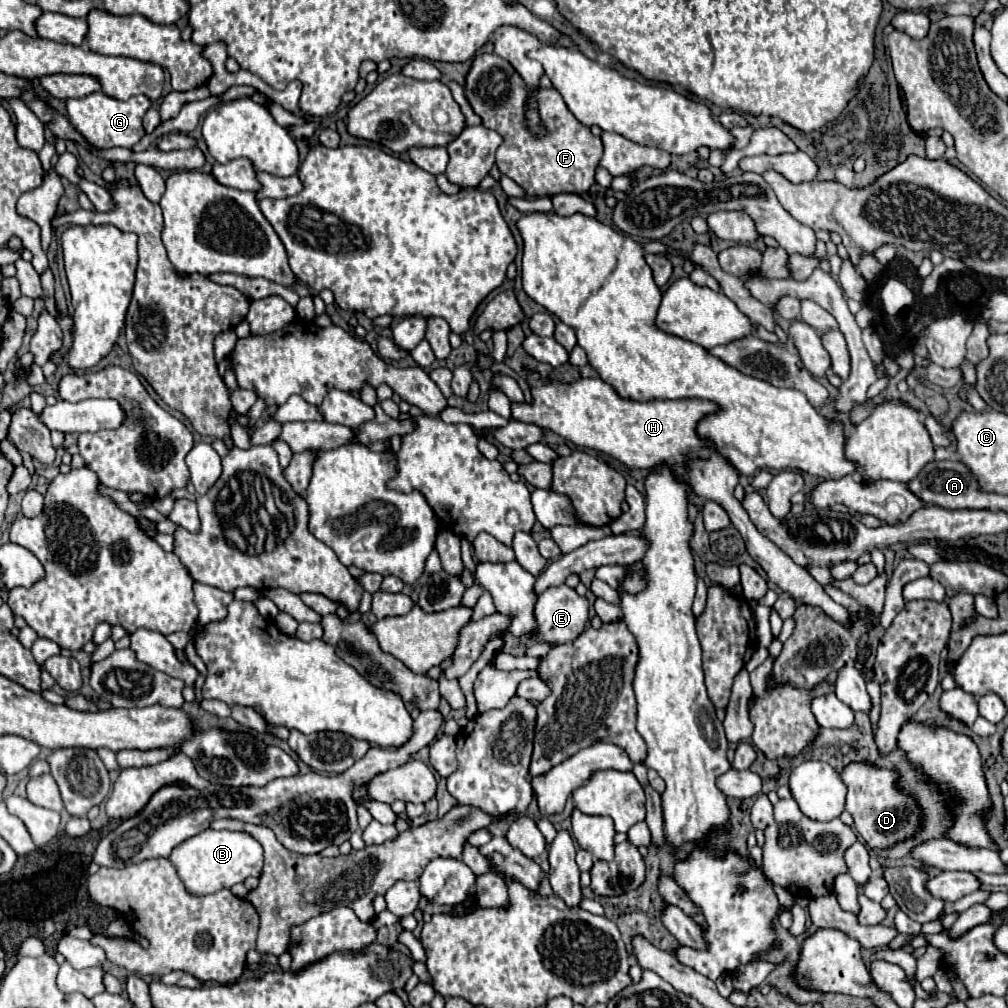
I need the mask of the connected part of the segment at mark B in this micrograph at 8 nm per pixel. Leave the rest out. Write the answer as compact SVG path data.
M206 829L174 847L170 855L170 861L176 865L186 889L190 889L190 893L194 895L216 893L220 889L230 889L232 885L242 883L248 877L258 877L258 873L262 873L262 859L262 845L250 833L228 829Z

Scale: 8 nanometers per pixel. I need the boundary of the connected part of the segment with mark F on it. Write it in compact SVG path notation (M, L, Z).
M494 53L476 55L464 85L464 95L474 113L482 117L484 127L498 131L504 139L498 147L496 159L502 175L508 175L522 189L526 189L528 197L556 195L562 191L588 191L588 187L594 183L594 173L604 153L602 139L594 137L588 127L578 125L576 117L566 109L564 99L554 87L538 87L534 89L534 93L540 113L540 125L544 127L542 135L534 135L526 127L526 105L530 99L530 91L518 71L506 59Z

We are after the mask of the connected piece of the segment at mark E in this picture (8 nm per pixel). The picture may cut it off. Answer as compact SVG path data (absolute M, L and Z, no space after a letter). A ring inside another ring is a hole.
M568 585L550 587L542 595L538 595L538 601L534 605L534 619L538 627L528 635L534 643L552 643L552 645L568 643L574 641L588 623L588 601Z

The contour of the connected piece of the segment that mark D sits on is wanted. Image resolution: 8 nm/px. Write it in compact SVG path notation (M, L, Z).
M854 761L842 769L840 777L848 787L846 811L854 817L854 827L870 849L890 849L896 843L914 839L922 833L924 823L918 799L900 789L896 769L882 769L868 761Z

